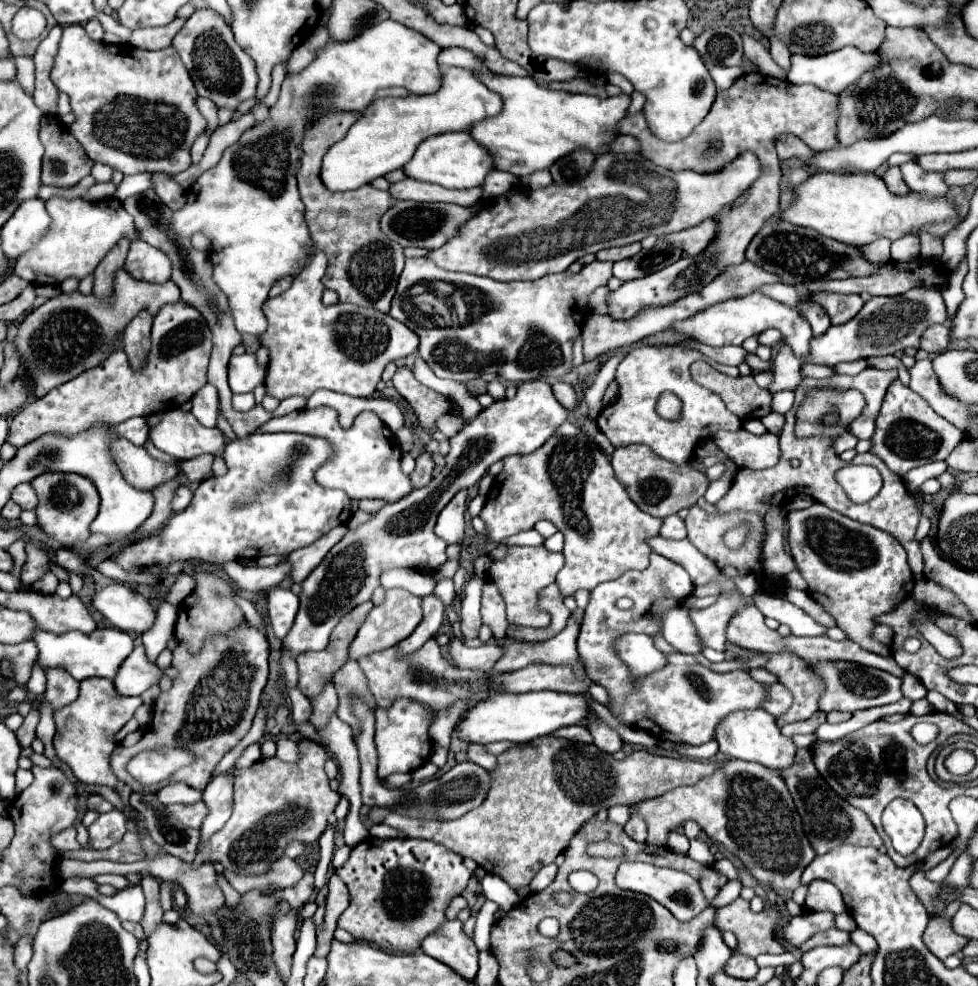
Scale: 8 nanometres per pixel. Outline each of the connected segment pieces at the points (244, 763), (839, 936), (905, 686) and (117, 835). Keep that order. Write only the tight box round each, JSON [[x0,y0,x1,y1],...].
[[235,743,261,769],[800,928,850,952],[902,674,926,700],[88,810,128,850]]

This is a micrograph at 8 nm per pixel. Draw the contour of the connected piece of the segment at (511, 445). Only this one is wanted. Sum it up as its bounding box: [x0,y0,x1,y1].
[282,380,566,656]

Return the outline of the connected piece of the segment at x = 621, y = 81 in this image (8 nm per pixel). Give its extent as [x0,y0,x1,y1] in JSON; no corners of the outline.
[608,72,634,94]

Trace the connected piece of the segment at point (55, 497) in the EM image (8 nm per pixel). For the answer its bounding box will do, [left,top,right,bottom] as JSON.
[32,472,100,548]

